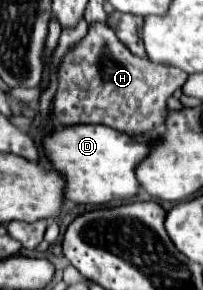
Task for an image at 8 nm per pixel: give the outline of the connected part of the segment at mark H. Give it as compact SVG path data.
M89 23L87 35L73 45L57 67L57 91L53 97L53 119L63 125L101 123L127 135L147 135L163 127L167 99L183 87L187 73L135 57L105 23Z

